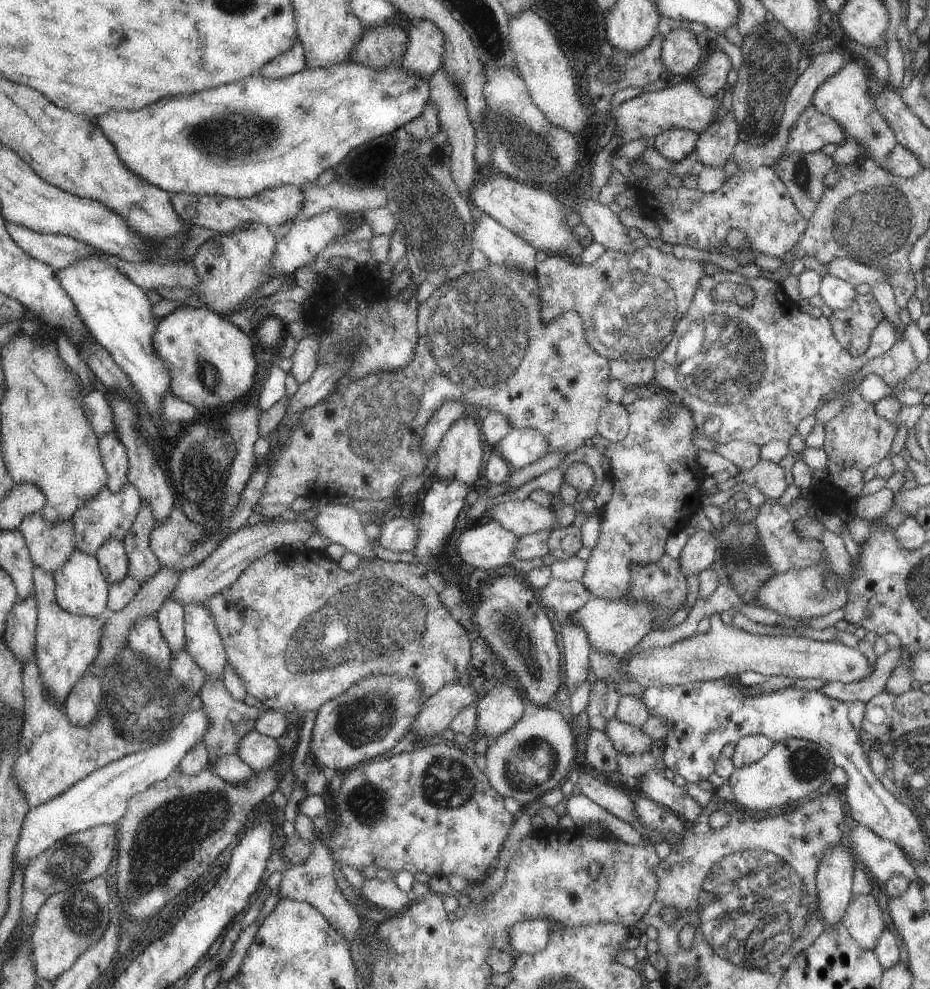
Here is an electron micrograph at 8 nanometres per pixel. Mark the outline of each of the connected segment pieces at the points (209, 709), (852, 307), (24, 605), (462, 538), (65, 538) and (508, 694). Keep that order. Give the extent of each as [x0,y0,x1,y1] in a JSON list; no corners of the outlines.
[[197,675,266,762],[828,292,883,357],[4,596,38,664],[456,519,519,572],[18,512,76,574],[475,682,528,741]]

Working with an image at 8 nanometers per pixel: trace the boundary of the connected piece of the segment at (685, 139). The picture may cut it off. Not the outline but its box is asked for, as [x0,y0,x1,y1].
[650,128,697,161]

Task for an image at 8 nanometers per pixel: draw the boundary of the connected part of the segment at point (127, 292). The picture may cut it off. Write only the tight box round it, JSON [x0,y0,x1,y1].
[59,260,183,441]

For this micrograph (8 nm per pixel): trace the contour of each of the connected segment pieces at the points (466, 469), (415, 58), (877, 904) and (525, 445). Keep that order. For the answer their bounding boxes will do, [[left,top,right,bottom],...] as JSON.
[[435,414,481,489],[399,20,445,81],[839,891,889,949],[495,428,547,471]]

